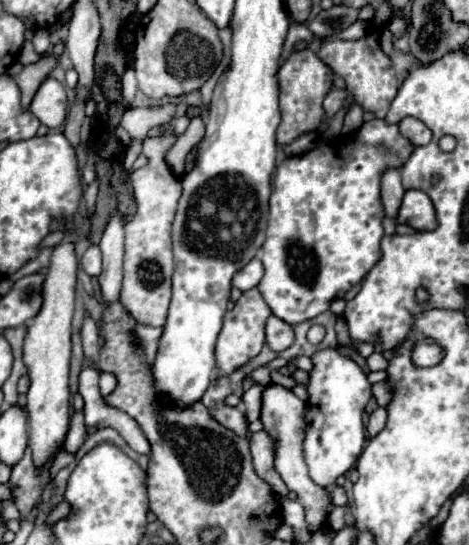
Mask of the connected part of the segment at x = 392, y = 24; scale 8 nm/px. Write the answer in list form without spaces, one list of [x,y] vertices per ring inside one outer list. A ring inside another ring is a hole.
[[[394,16],[391,21],[388,23],[387,28],[393,35],[393,39],[397,39],[402,36],[407,28],[405,21],[400,16]]]

